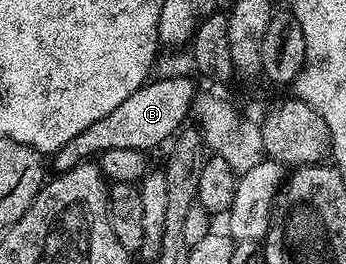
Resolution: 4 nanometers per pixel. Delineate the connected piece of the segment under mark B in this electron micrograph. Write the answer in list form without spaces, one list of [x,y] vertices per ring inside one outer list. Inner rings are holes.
[[[175,76],[172,80],[155,79],[148,79],[132,96],[125,98],[125,102],[121,102],[121,106],[117,106],[113,114],[101,118],[101,122],[93,122],[89,130],[83,130],[81,134],[77,134],[77,138],[54,153],[54,171],[67,172],[107,150],[137,150],[143,154],[146,153],[146,148],[155,148],[163,143],[166,145],[184,127],[183,119],[190,112],[192,114],[196,107],[197,94],[194,82],[187,76]]]

